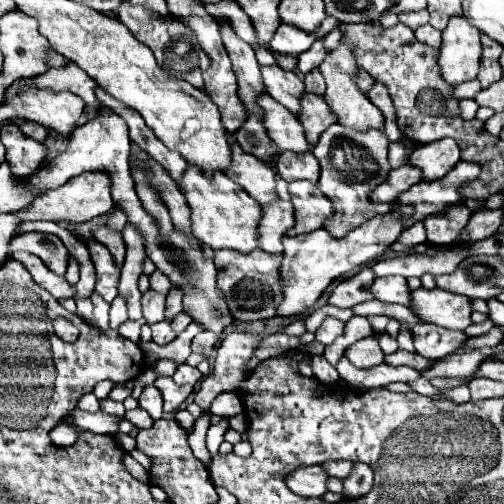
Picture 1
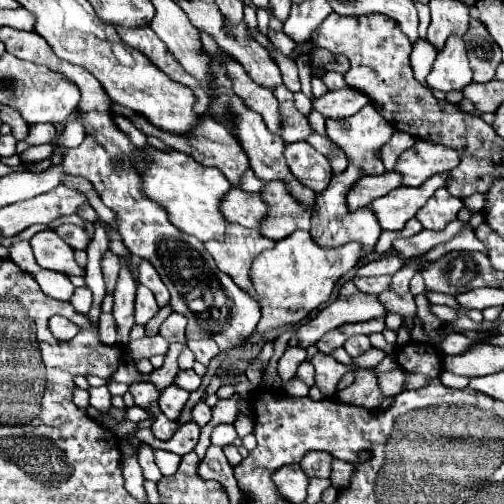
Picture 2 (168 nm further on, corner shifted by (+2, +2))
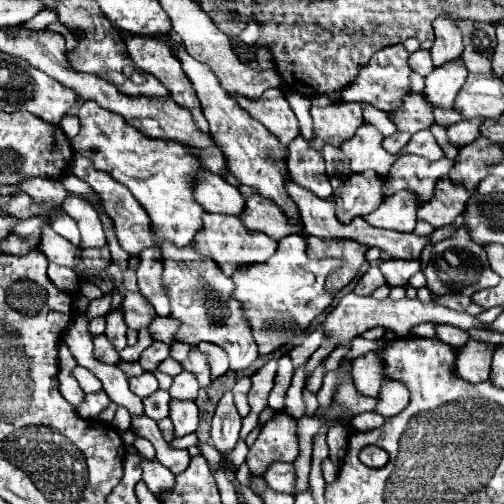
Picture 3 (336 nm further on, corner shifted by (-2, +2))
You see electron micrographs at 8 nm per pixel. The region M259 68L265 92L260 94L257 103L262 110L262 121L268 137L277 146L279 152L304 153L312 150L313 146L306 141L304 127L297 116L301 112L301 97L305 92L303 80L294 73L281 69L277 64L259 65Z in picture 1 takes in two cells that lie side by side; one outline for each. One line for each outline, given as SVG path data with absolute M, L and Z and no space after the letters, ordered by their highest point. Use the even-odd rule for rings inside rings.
M277 64L259 65L265 93L284 105L291 113L301 112L301 97L305 92L304 82L297 75L281 69Z
M262 92L257 101L262 110L262 121L270 140L279 152L290 151L304 153L312 150L304 134L304 127L297 114L288 111L284 105L272 99L270 94Z

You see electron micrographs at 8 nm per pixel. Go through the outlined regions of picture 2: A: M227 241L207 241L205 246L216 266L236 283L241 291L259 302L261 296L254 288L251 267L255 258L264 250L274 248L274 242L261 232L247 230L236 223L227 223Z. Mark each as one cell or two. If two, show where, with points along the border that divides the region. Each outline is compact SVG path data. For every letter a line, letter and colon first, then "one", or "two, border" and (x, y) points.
A: one

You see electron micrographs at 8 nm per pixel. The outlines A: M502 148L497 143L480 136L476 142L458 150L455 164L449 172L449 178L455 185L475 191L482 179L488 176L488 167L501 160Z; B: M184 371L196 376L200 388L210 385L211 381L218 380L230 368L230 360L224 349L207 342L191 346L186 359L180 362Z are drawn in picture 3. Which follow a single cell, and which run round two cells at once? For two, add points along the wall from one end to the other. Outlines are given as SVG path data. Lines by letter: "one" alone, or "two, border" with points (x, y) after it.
A: one
B: two, border (197, 346), (206, 358), (210, 369), (210, 376), (213, 379)

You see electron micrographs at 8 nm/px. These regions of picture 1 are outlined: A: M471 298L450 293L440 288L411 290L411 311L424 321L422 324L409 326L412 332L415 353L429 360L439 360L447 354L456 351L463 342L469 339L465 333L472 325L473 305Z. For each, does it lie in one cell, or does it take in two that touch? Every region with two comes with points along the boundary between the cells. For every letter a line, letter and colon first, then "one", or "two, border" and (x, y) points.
A: two, border (424, 322), (427, 321), (446, 329), (464, 330)

